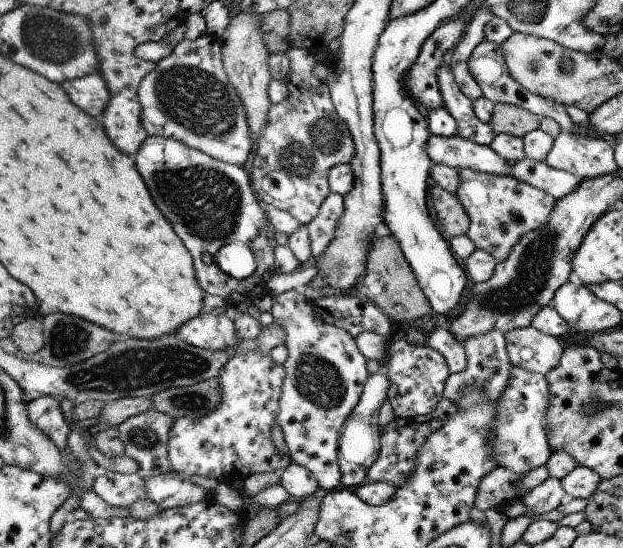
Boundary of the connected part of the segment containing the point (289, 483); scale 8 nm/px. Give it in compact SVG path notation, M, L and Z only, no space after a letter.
M291 462L286 468L280 484L288 491L291 500L302 501L312 497L312 495L320 488L316 477L308 468L300 466L295 462Z

